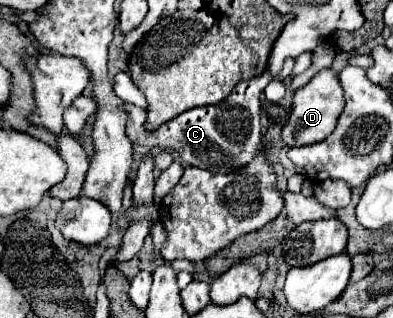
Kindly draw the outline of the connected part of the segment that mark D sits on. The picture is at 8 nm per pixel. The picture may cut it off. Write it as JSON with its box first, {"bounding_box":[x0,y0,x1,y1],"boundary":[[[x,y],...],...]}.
{"bounding_box":[282,69,344,147],"boundary":[[[322,69],[318,71],[308,85],[304,85],[302,89],[296,91],[294,95],[294,103],[292,103],[292,113],[288,123],[282,129],[282,139],[288,147],[304,147],[304,145],[312,145],[318,141],[324,141],[332,131],[334,125],[344,109],[344,89],[340,85],[340,77],[338,73],[334,73],[332,69]]]}

